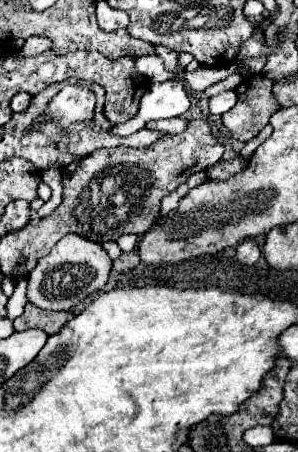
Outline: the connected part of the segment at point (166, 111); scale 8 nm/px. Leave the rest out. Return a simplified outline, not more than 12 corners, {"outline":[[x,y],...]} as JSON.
{"outline":[[182,81],[152,83],[138,115],[110,133],[128,137],[148,121],[180,117],[190,99]]}

